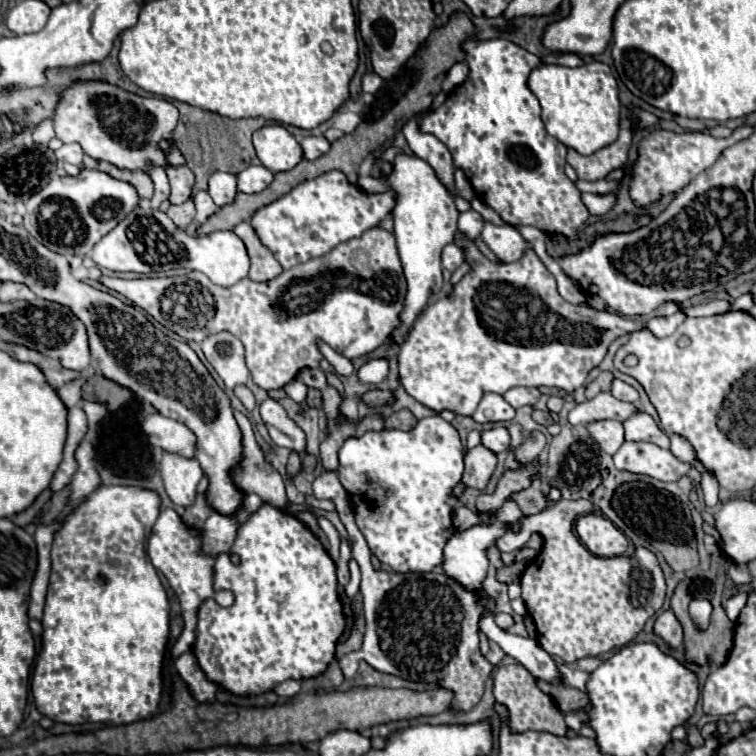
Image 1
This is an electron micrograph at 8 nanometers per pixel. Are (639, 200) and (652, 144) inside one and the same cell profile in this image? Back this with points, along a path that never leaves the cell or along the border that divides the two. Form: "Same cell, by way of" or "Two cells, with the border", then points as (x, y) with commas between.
Same cell, by way of (642, 173), (647, 148)

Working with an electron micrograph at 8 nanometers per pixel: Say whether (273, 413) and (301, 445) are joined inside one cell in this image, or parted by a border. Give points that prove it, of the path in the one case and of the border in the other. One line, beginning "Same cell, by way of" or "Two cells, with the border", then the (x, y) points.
Same cell, by way of (300, 443)

